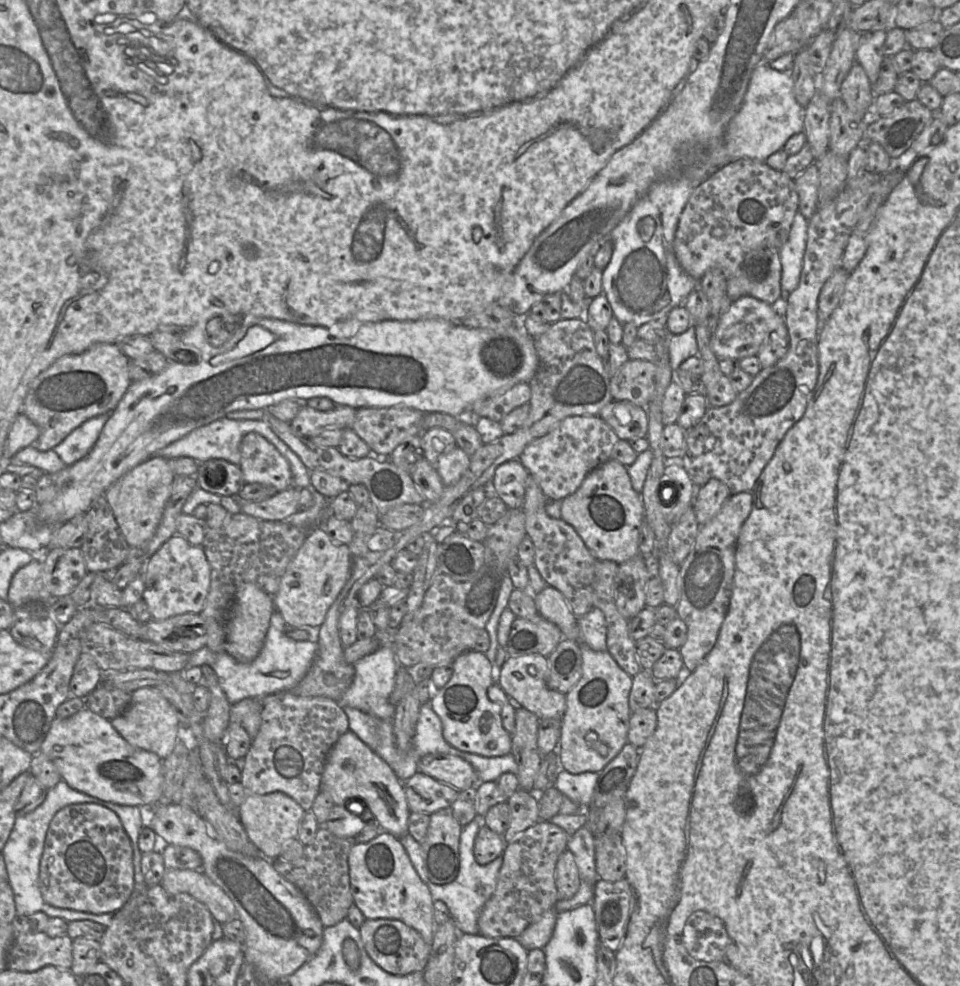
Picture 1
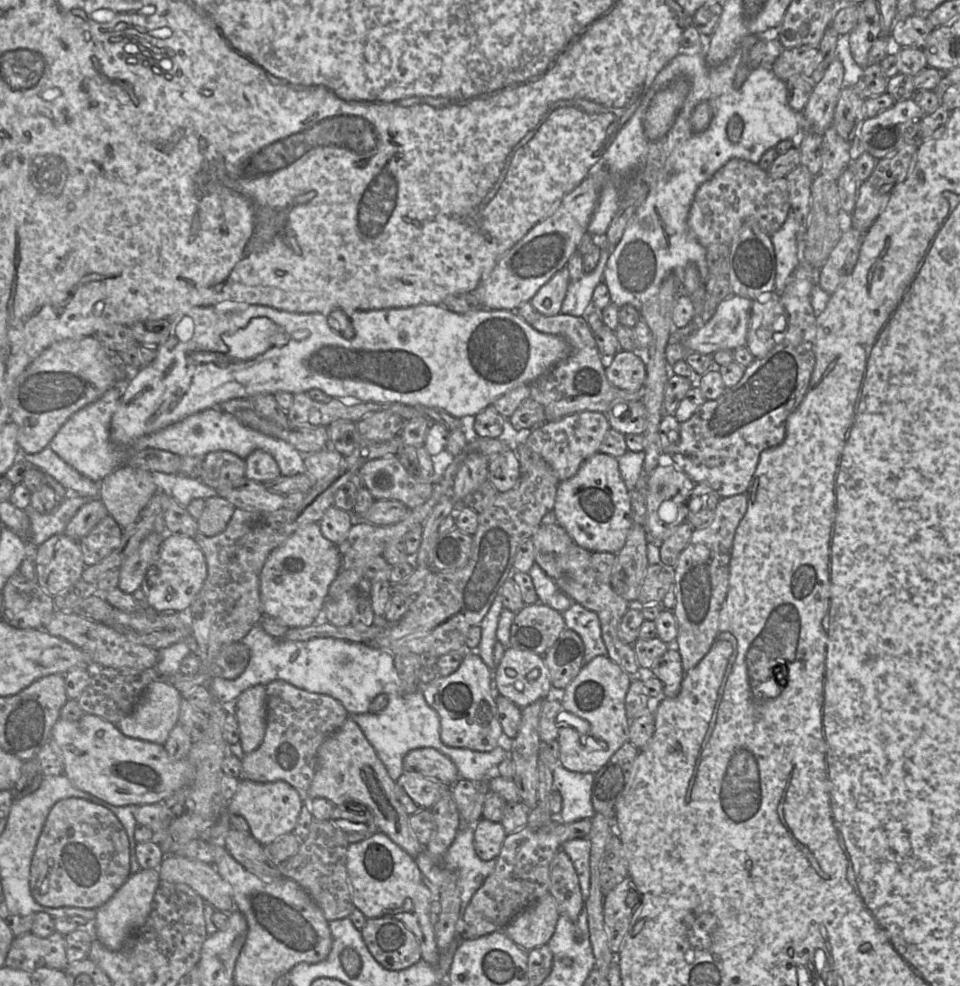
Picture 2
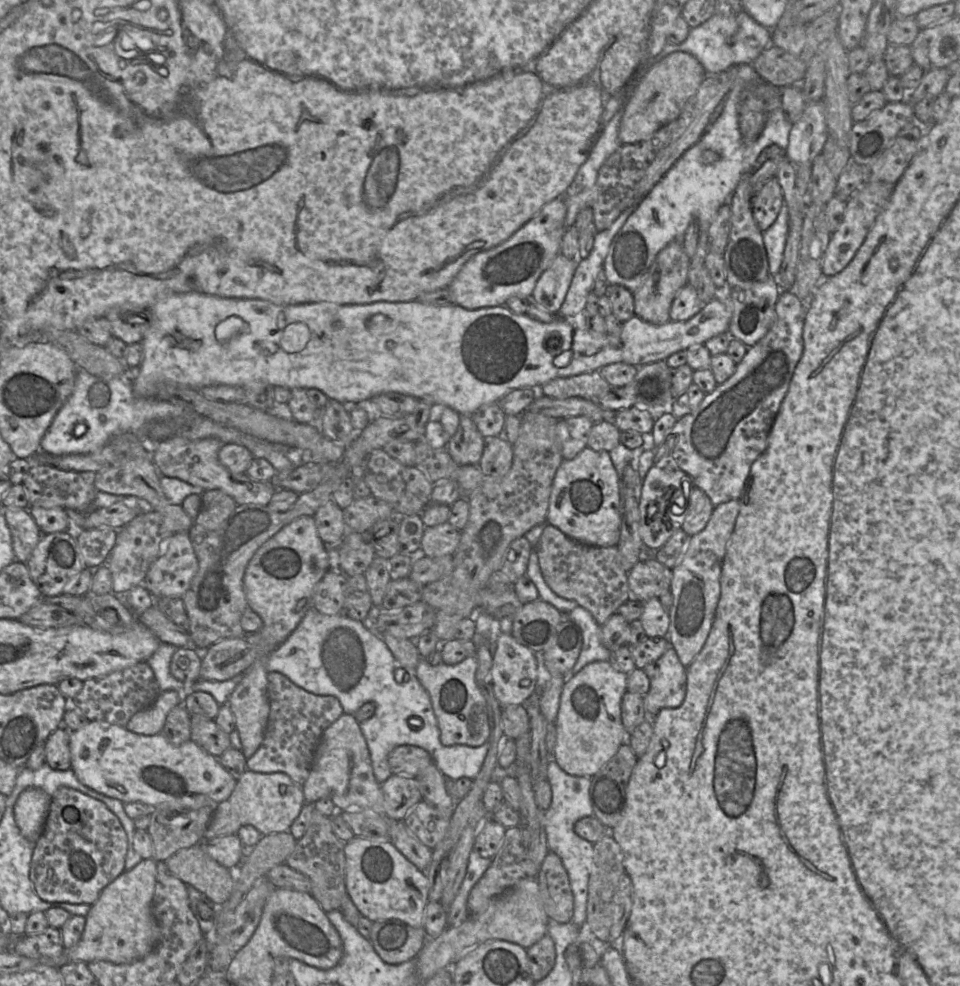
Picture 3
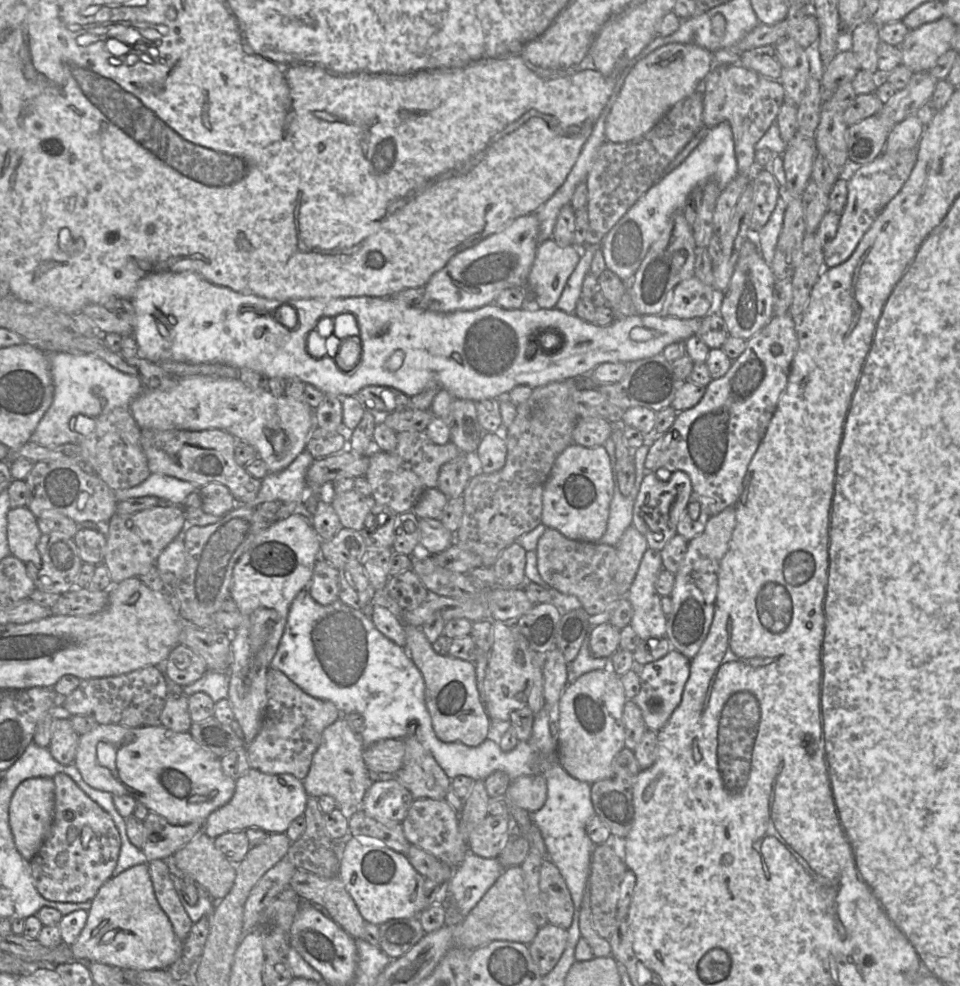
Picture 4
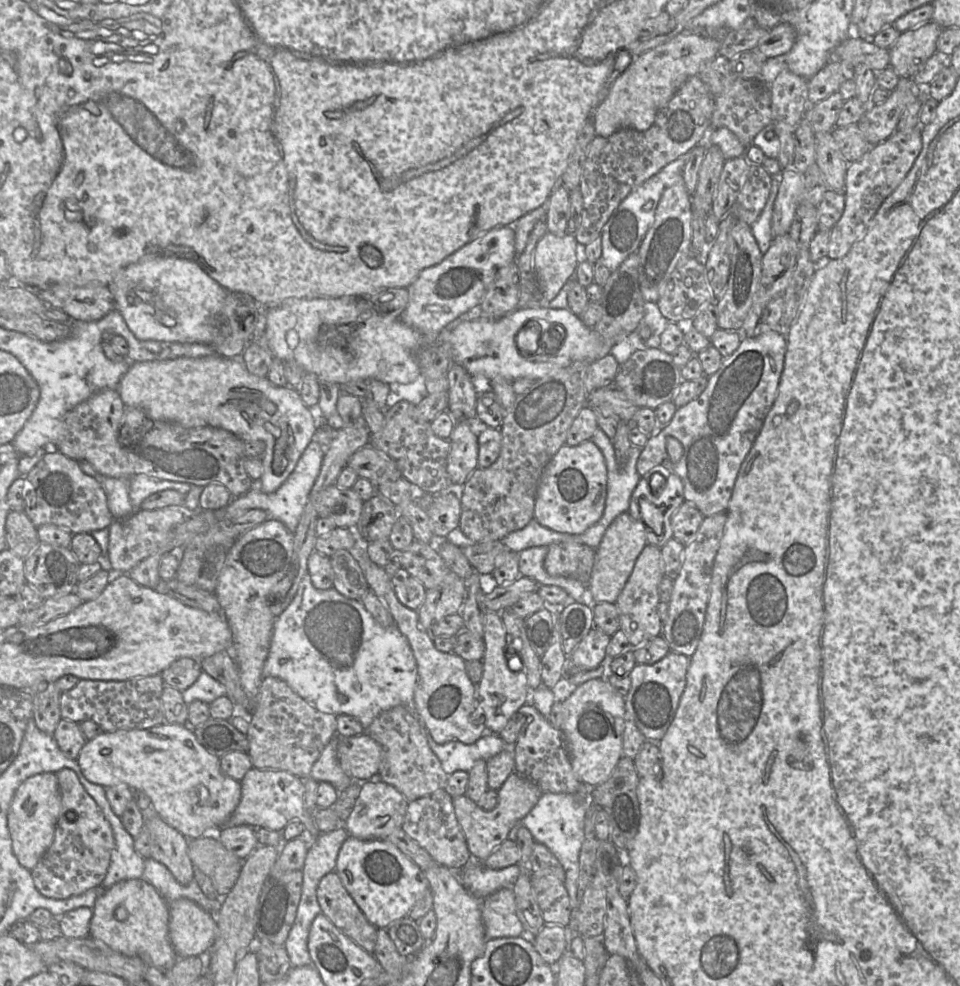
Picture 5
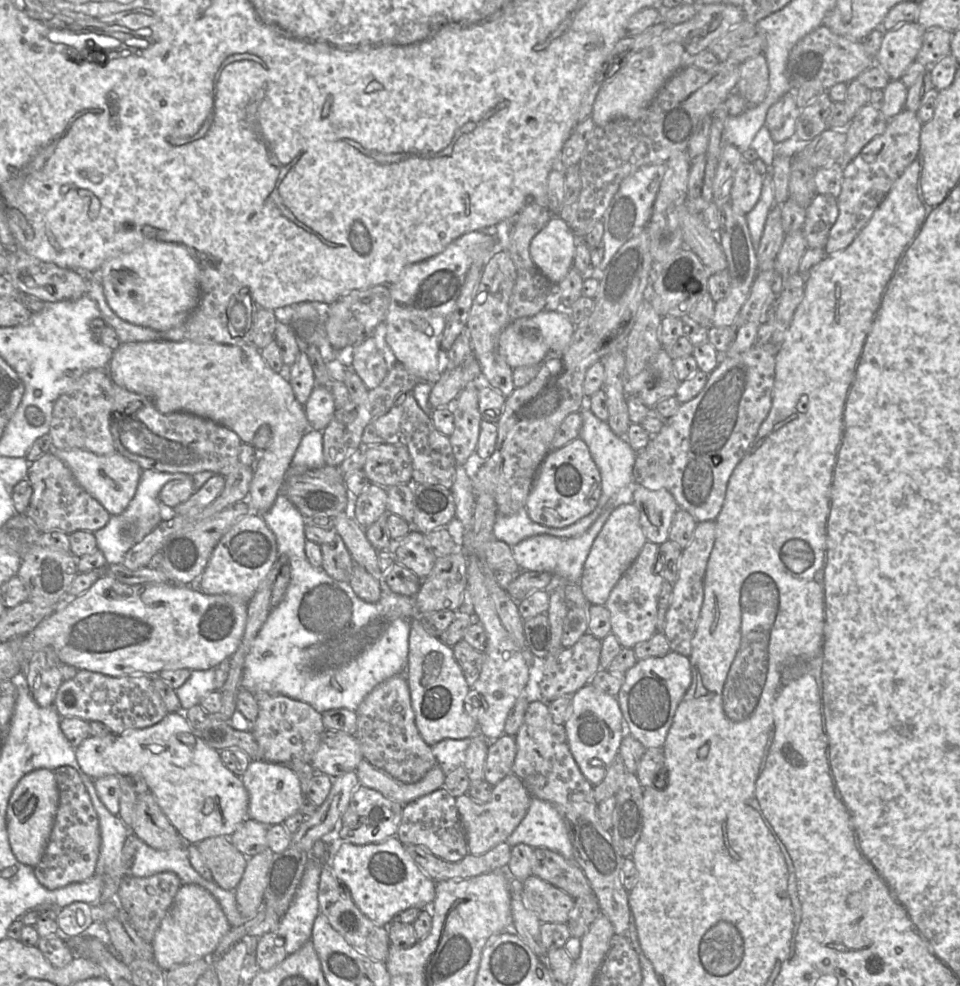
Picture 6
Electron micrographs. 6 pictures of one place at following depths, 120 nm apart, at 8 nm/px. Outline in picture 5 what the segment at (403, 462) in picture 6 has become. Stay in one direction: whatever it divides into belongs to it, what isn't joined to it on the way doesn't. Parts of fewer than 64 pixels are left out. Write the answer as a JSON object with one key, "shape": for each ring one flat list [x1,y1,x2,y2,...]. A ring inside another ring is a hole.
{"shape":[[370,445,356,451,349,458,347,466,352,468,359,477,368,479,375,487,402,477,395,461]]}

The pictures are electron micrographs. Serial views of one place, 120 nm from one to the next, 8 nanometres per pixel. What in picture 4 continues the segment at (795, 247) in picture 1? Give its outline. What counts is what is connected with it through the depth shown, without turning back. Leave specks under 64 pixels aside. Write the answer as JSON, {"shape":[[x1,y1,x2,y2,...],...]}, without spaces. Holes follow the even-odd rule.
{"shape":[[779,194,776,206,767,223,758,232,752,232,757,248,769,266,774,258,775,248,782,230,786,208,787,203]]}

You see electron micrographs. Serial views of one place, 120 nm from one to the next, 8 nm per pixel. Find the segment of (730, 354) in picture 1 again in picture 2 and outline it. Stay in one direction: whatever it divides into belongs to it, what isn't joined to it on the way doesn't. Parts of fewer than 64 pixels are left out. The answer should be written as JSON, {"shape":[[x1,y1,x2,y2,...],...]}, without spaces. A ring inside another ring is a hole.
{"shape":[[738,295,719,302,713,317,684,340,687,350,712,356,719,350,746,346,752,302]]}

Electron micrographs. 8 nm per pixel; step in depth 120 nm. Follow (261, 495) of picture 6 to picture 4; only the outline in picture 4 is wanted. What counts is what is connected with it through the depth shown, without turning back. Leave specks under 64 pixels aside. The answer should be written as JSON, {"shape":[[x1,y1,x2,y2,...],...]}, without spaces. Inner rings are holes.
{"shape":[[206,375,184,377,167,390,144,389,130,403,129,411,140,430,223,430,238,441,244,441,253,446,258,457,266,463,268,473,278,473,286,469,305,450,308,436,313,432,315,425,315,409,310,408,304,401,298,401,286,395,276,397,269,390,253,390,243,384,239,378]]}

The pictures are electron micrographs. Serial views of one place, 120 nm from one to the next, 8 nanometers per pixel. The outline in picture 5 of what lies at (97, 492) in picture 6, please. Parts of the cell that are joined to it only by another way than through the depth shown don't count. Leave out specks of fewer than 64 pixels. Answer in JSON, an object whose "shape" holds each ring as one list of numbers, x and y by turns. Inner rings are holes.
{"shape":[[79,462,82,471,94,476,101,484,106,496,107,505,113,519,120,519,133,513,133,506,129,499,130,479,111,478,100,475,90,464]]}

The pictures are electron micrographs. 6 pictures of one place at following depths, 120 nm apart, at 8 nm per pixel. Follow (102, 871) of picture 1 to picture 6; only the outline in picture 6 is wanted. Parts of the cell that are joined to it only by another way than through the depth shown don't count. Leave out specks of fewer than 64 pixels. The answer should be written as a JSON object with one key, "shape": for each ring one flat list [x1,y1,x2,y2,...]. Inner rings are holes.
{"shape":[[60,766,53,773,59,790,58,808,44,854,34,867,36,878,48,890,93,876,101,846,99,819,79,774,71,766]]}

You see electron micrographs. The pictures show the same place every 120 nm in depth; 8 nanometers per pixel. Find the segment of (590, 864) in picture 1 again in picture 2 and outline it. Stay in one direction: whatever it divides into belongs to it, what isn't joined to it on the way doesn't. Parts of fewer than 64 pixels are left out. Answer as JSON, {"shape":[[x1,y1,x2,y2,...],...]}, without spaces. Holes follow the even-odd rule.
{"shape":[[589,837,576,838,564,842,561,849,570,857,577,872,583,900,590,894,590,852]]}

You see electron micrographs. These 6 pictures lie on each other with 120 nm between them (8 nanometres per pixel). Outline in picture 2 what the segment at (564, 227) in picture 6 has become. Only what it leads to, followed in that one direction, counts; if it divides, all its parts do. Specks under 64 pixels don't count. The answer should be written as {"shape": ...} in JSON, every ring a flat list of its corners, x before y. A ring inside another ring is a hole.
{"shape":[[563,267,530,300,533,308,544,316,555,316,561,313,569,282,568,269]]}

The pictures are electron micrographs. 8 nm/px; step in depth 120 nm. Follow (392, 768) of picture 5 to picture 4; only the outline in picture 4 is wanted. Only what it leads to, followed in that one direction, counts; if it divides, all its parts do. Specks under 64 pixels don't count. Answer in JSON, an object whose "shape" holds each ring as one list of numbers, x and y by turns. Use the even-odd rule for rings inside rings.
{"shape":[[409,724,409,734,403,738,403,765,392,776,411,792,414,799,446,799,452,780,432,753,416,738,415,732,416,724]]}

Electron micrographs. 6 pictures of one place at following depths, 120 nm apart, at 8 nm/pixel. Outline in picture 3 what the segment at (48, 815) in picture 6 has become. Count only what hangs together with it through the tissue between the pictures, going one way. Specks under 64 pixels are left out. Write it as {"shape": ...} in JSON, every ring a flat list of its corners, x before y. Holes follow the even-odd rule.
{"shape":[[28,788,17,798,13,813,22,836,35,843,42,832,48,811,49,797,39,788]]}

